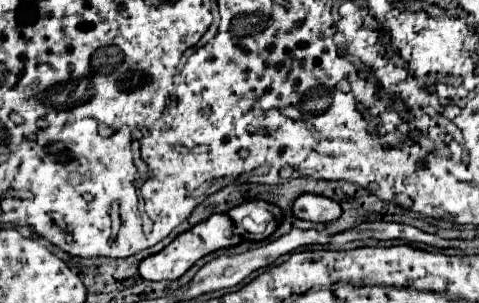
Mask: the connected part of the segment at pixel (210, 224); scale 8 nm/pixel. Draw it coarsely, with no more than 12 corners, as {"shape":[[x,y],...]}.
{"shape":[[214,214],[140,262],[144,280],[178,280],[200,258],[244,242]]}

